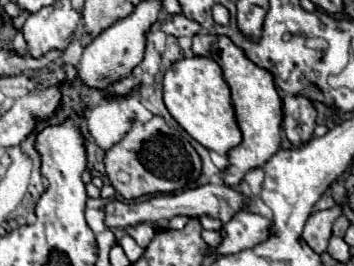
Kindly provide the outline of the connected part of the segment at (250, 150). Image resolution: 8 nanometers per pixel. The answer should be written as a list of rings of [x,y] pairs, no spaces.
[[[196,35],[194,41],[196,43],[192,43],[192,51],[206,51],[206,41],[210,43],[206,55],[210,55],[222,67],[224,79],[228,81],[228,85],[232,89],[236,121],[240,125],[244,139],[238,147],[234,147],[228,153],[230,167],[224,171],[224,183],[230,187],[236,187],[250,169],[262,167],[270,159],[270,155],[274,155],[274,151],[280,149],[280,145],[282,145],[282,97],[276,89],[276,83],[274,83],[274,77],[270,75],[270,71],[252,63],[246,57],[246,53],[232,43],[230,37],[226,37],[226,35],[216,35],[216,37],[214,35]]]

